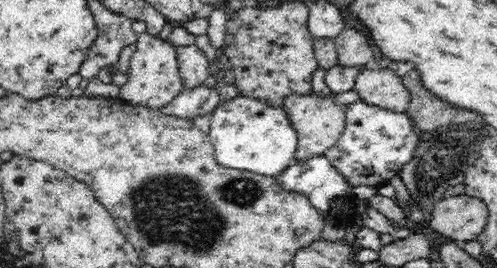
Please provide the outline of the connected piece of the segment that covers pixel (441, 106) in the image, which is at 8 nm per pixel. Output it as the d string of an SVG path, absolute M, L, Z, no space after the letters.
M417 71L407 72L402 76L402 80L411 94L411 101L407 106L406 113L419 133L436 130L439 126L459 126L459 124L474 122L477 118L477 112L455 111L445 101L431 95L429 91L425 91L425 86L417 77Z

